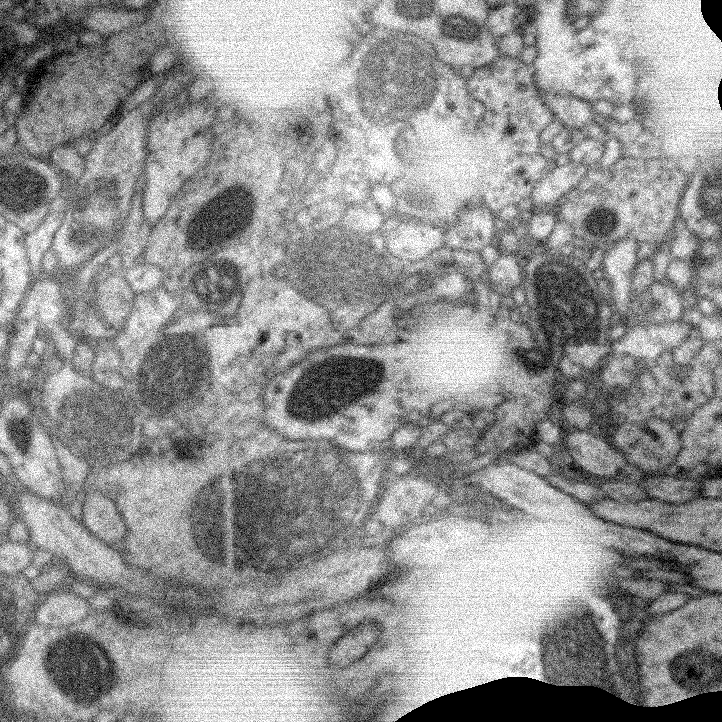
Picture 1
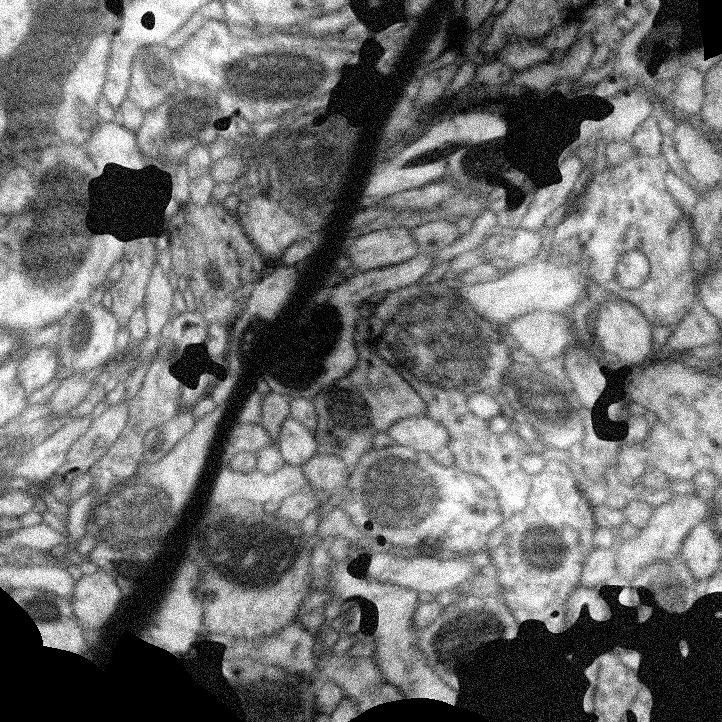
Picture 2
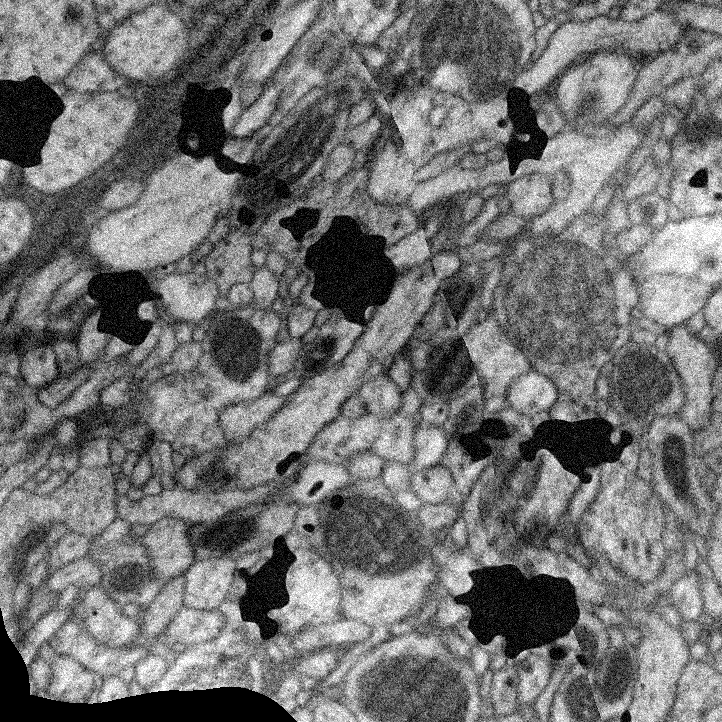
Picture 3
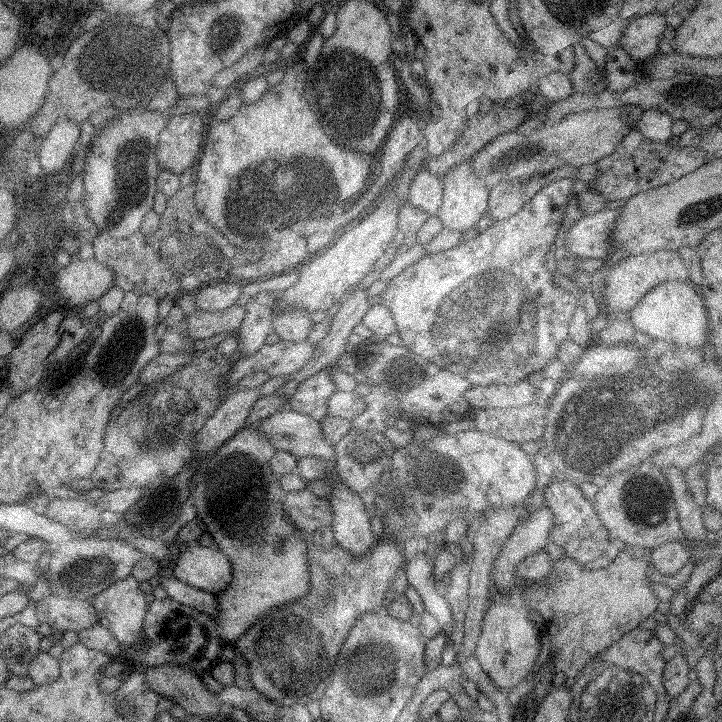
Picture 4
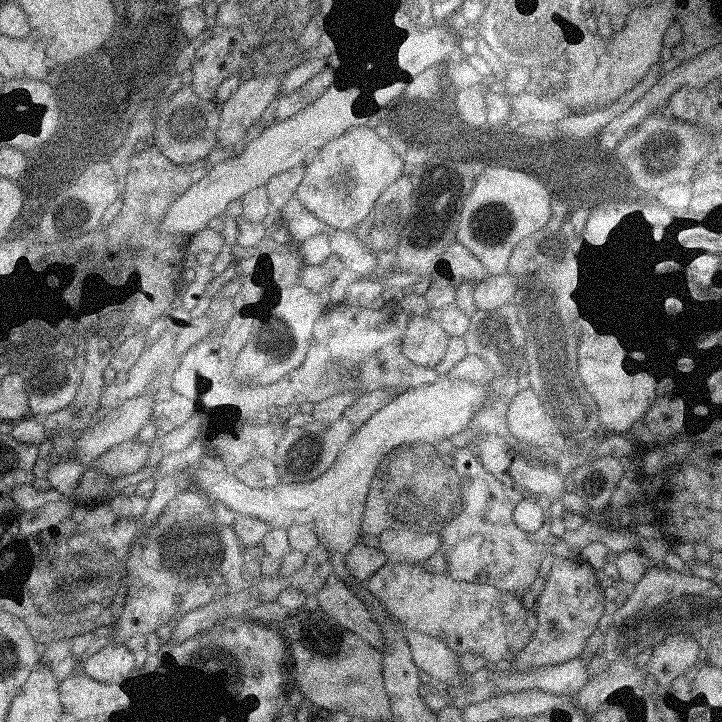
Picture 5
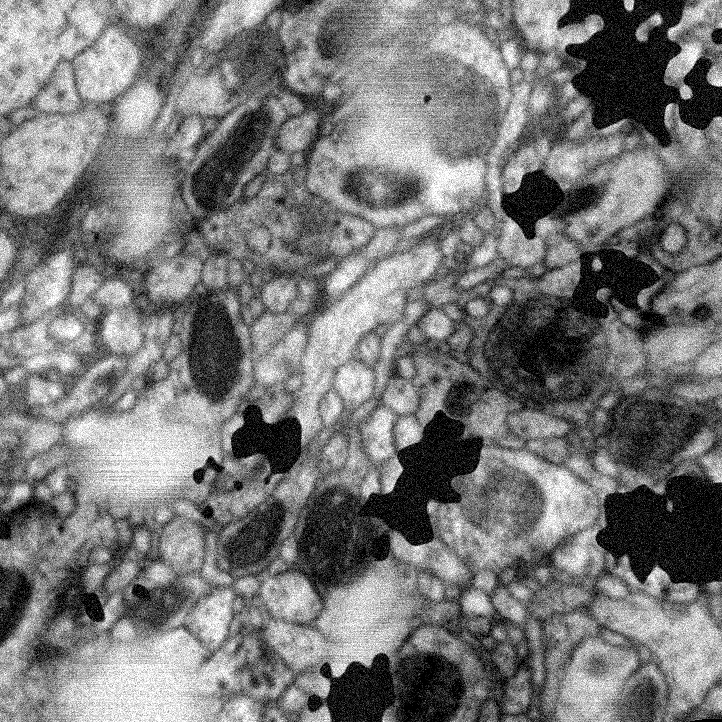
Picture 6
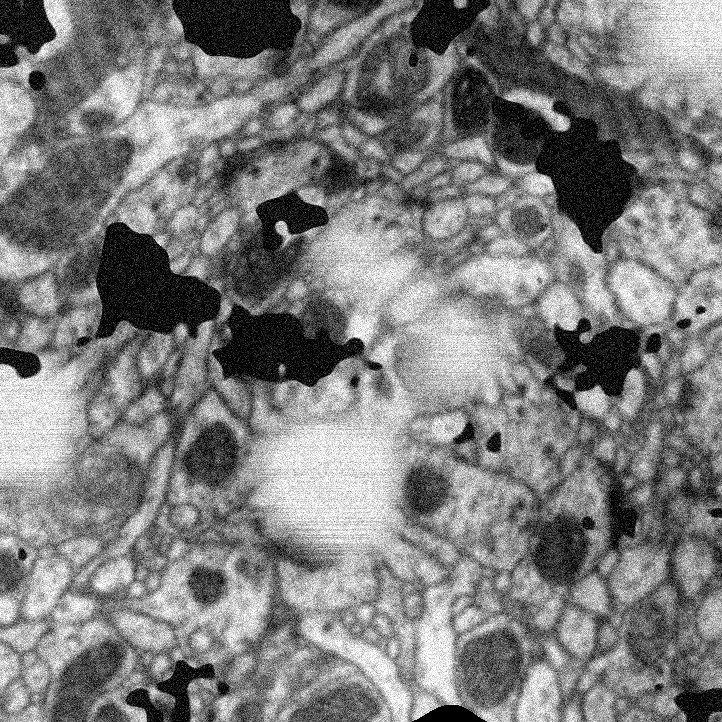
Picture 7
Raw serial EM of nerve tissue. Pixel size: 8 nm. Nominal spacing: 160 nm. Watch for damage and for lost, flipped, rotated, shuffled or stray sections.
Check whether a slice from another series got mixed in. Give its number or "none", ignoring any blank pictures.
1

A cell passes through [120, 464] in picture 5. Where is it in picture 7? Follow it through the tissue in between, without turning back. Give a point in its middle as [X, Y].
[154, 351]

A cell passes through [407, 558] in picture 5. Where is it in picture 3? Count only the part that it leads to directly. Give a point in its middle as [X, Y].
[533, 393]

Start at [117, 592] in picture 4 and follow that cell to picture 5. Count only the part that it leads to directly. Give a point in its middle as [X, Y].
[112, 664]

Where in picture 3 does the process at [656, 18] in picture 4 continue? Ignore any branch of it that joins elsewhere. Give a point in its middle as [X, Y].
[655, 32]

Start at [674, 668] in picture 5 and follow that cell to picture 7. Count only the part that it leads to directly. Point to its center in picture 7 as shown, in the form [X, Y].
[694, 566]

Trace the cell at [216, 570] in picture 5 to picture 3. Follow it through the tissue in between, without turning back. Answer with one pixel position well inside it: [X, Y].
[393, 439]

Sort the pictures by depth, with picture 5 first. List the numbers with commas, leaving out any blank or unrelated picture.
5, 7, 2, 3, 6, 4

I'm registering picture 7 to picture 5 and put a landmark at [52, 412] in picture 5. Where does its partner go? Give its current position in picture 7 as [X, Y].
[71, 313]

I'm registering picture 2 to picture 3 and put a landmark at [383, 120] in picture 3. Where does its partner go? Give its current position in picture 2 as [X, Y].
[227, 167]

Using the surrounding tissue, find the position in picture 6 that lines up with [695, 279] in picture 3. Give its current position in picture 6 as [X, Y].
[679, 331]

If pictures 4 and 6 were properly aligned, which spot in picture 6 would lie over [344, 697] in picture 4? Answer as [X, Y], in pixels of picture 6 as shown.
[407, 709]

